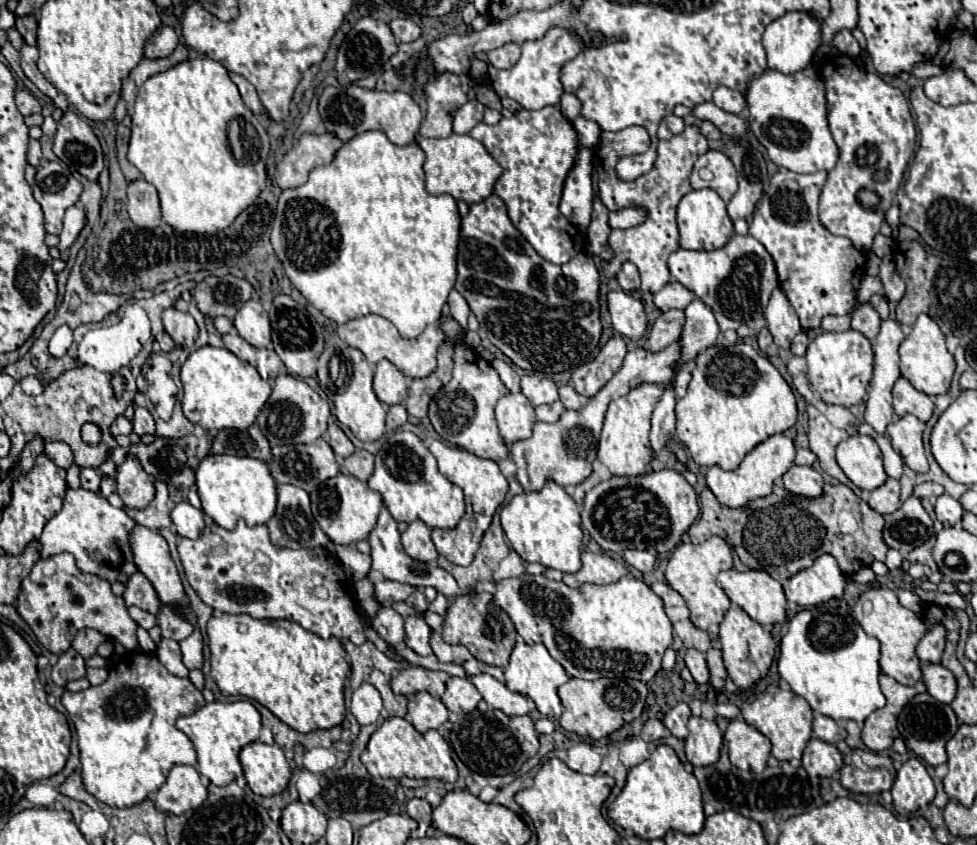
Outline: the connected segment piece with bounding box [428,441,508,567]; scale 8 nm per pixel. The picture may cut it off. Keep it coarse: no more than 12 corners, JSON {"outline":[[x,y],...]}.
{"outline":[[430,443],[440,473],[464,491],[456,529],[432,529],[454,565],[470,565],[508,481],[466,449]]}

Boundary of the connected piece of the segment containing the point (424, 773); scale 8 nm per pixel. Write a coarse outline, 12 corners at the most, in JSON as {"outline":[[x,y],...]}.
{"outline":[[402,717],[376,729],[360,757],[372,777],[454,783],[438,731]]}

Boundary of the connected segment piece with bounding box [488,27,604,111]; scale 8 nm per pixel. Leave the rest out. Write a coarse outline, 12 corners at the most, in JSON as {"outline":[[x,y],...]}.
{"outline":[[550,27],[522,43],[514,67],[488,67],[498,97],[528,111],[560,103],[562,65],[590,41],[570,27]]}

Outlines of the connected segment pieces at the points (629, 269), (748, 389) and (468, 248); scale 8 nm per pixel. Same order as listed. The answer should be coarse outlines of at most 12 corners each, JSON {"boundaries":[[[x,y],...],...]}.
{"boundaries":[[[630,261],[622,263],[616,281],[626,293],[640,287],[640,275]],[[746,343],[708,347],[676,439],[734,471],[796,423],[796,397]],[[502,199],[462,219],[458,279],[520,369],[600,343],[592,255],[546,263]]]}

